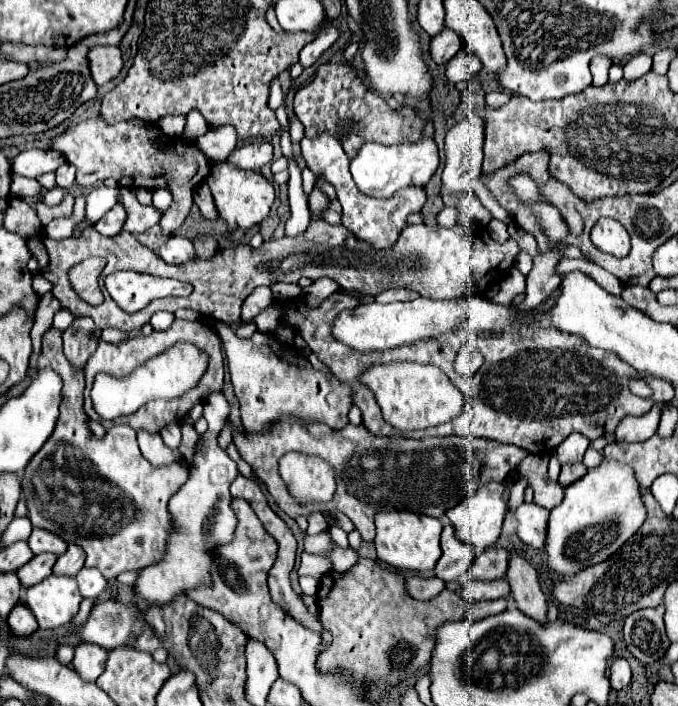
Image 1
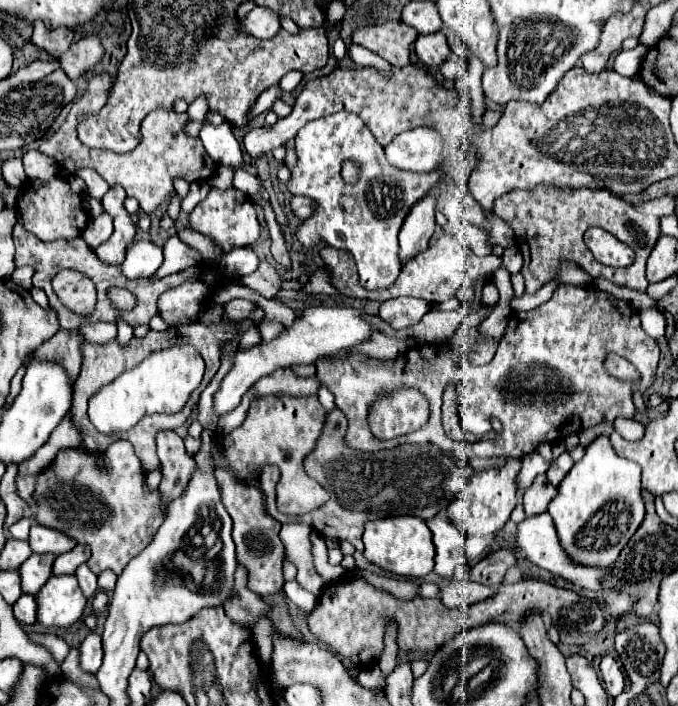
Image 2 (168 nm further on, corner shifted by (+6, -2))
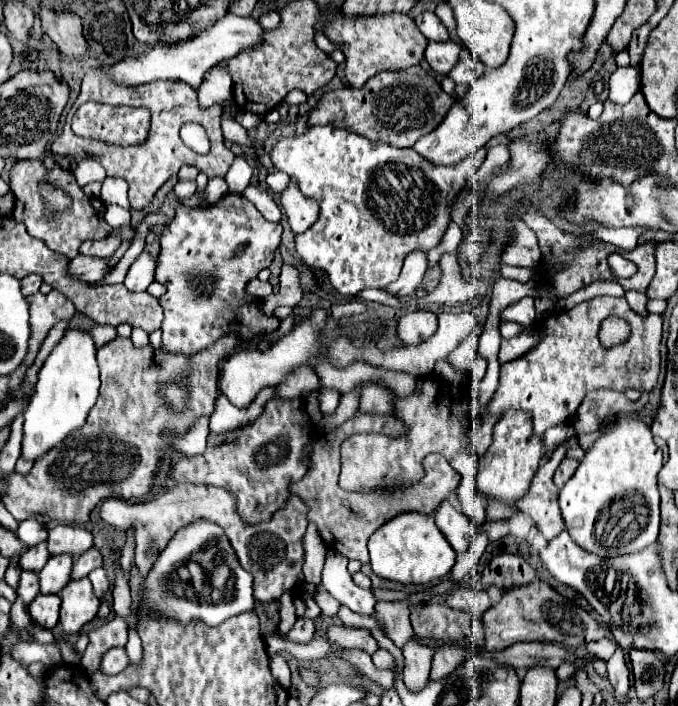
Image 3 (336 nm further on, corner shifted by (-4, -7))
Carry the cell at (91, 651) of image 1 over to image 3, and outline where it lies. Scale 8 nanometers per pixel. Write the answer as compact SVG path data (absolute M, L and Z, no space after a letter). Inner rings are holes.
M111 648L101 662L101 672L103 674L119 674L129 666L129 656L125 648Z

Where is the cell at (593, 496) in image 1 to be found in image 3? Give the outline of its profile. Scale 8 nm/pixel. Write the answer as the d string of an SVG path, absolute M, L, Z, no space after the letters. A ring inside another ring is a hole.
M613 416L605 424L605 432L585 452L585 458L581 460L577 472L559 492L559 506L569 536L583 550L601 558L633 554L657 542L657 474L661 466L661 450L653 442L649 426L635 416Z

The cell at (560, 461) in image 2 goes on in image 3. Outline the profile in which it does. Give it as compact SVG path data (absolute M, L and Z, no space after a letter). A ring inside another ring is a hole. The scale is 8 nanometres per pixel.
M563 458L561 464L559 464L559 468L557 468L557 472L555 472L555 476L553 476L555 486L557 486L557 488L563 488L563 484L575 474L577 466L579 466L577 460L573 460L573 458Z

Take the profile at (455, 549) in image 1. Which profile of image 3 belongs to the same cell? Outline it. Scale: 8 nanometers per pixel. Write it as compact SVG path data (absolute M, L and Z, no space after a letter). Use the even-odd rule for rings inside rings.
M443 500L443 504L439 504L439 508L435 510L435 524L457 554L467 550L473 534L477 532L475 524L463 512L455 510L449 500Z

